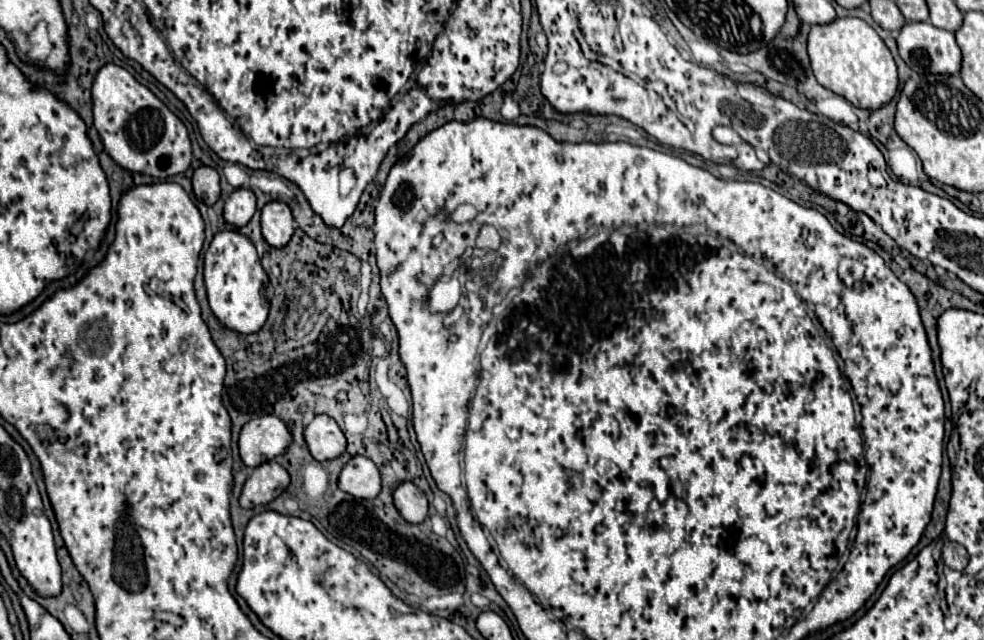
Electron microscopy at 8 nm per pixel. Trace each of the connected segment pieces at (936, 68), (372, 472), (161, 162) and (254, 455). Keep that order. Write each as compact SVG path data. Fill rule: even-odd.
M905 21L897 35L897 49L901 59L917 73L945 73L953 75L961 69L961 49L955 43L953 33L937 29L927 21Z
M353 457L343 467L339 475L339 489L357 497L357 499L373 499L381 491L381 475L375 463L367 457Z
M103 65L91 87L93 121L111 159L133 173L167 179L185 173L191 165L191 141L185 125L123 67Z
M275 415L247 421L239 433L239 453L247 467L257 467L281 455L291 445L287 425Z

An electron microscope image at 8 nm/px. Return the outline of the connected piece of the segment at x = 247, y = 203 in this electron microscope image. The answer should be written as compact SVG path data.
M237 189L225 201L223 217L227 223L231 223L235 227L247 225L251 221L253 213L255 213L255 195L249 189Z

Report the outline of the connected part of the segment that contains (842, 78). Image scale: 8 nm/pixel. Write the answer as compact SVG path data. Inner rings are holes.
M837 17L825 25L813 25L807 37L807 51L815 79L855 107L879 109L897 93L897 67L875 29L857 17Z

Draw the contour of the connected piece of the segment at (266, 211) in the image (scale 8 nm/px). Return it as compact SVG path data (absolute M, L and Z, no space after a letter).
M271 201L263 207L261 231L263 231L263 239L275 249L281 249L289 243L293 235L293 215L287 203Z

